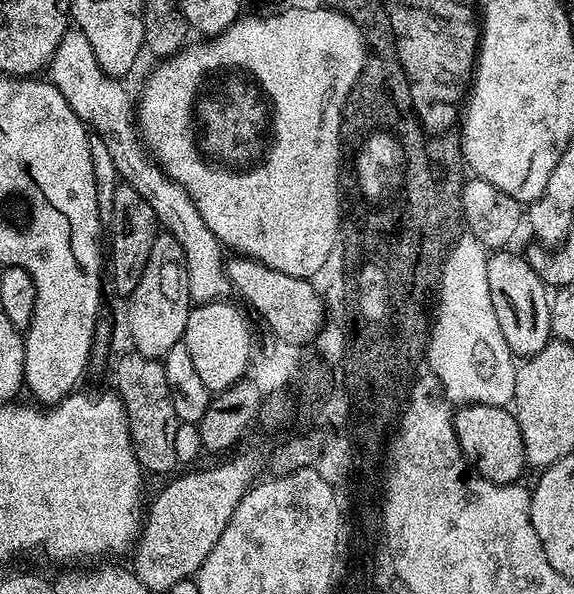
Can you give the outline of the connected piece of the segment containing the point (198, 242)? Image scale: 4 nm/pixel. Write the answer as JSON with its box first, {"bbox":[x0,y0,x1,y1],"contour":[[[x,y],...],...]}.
{"bbox":[49,29,232,304],"contour":[[[78,29],[67,30],[61,45],[57,45],[55,55],[51,58],[50,71],[49,82],[59,90],[61,97],[65,97],[65,101],[69,101],[69,109],[73,109],[73,113],[77,113],[79,120],[86,123],[88,128],[107,139],[116,176],[126,186],[137,189],[137,193],[141,193],[141,197],[149,201],[160,228],[166,234],[177,237],[185,253],[185,269],[192,304],[226,300],[232,290],[227,276],[223,244],[205,225],[205,221],[201,221],[201,215],[197,213],[196,206],[183,186],[170,179],[154,158],[149,157],[137,130],[133,95],[131,99],[130,93],[119,84],[122,82],[105,74],[101,65],[97,65],[97,57],[93,57],[93,45],[89,45],[89,37],[85,37],[85,33]]]}

